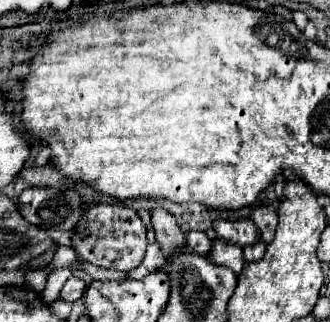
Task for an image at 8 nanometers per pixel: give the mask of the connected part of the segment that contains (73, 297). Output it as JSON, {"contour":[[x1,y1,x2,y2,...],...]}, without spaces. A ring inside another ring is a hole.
{"contour":[[72,276,72,278,64,284,64,288,62,288,62,292,60,292,60,298,66,300,66,302,76,302,78,298,84,296,86,286,88,286,88,284,86,284,82,278]]}

